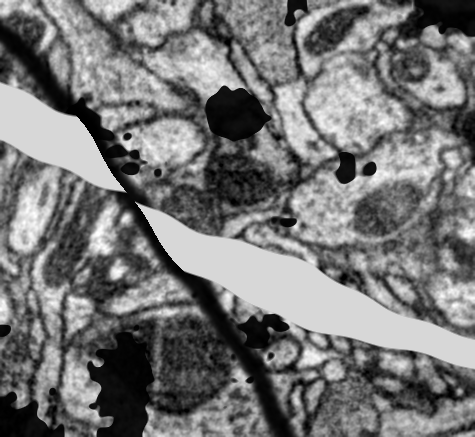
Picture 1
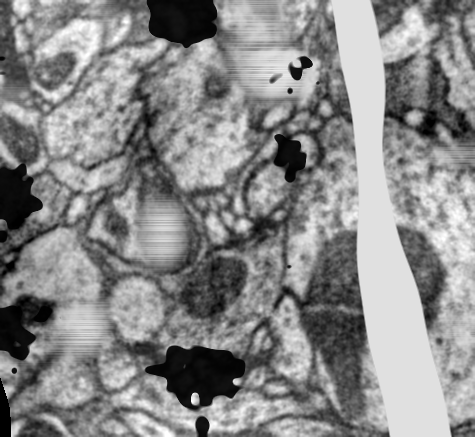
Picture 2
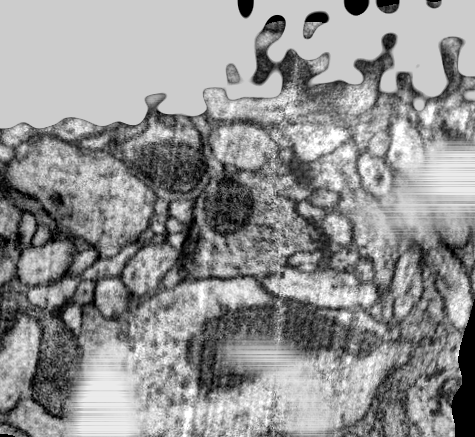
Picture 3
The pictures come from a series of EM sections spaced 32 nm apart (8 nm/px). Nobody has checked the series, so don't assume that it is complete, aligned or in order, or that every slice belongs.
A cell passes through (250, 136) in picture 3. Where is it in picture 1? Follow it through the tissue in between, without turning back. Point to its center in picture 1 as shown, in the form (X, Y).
(167, 140)

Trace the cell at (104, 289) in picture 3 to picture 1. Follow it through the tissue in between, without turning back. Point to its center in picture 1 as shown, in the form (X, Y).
(279, 356)

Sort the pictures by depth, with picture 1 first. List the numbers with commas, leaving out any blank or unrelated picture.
1, 2, 3

